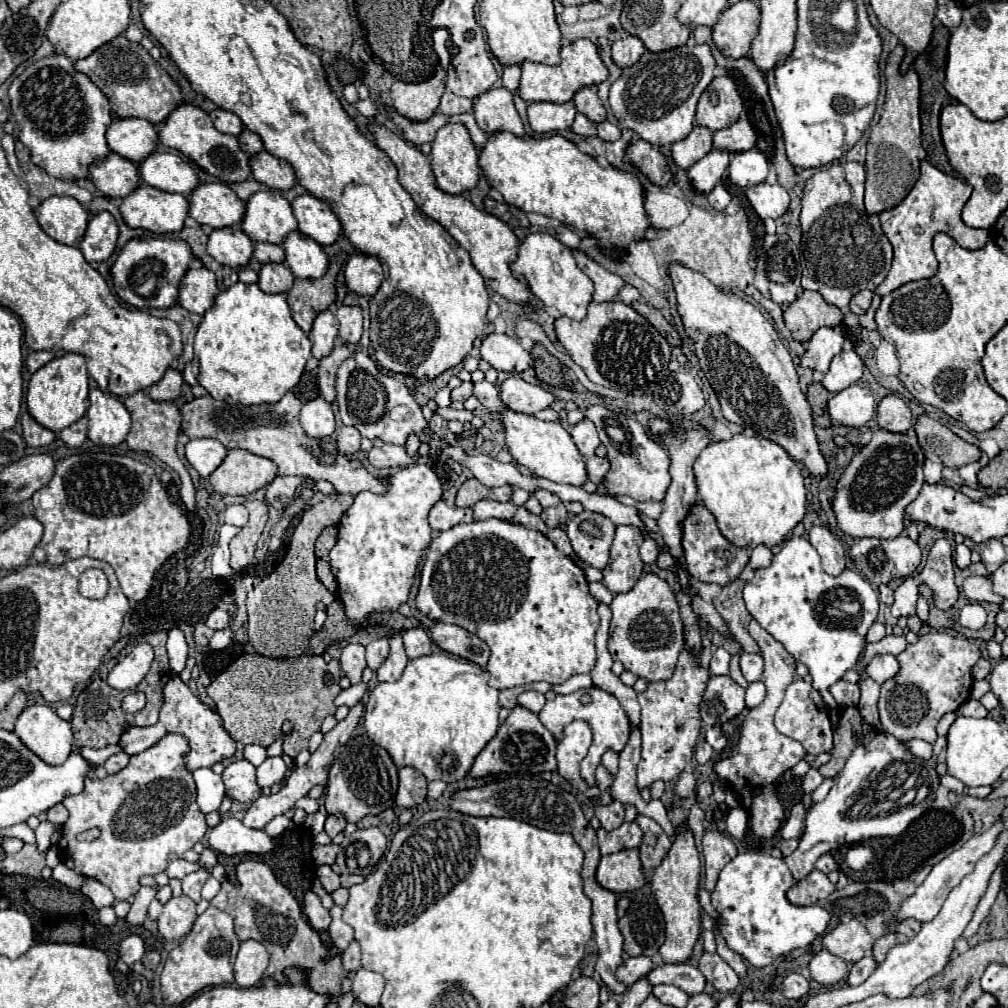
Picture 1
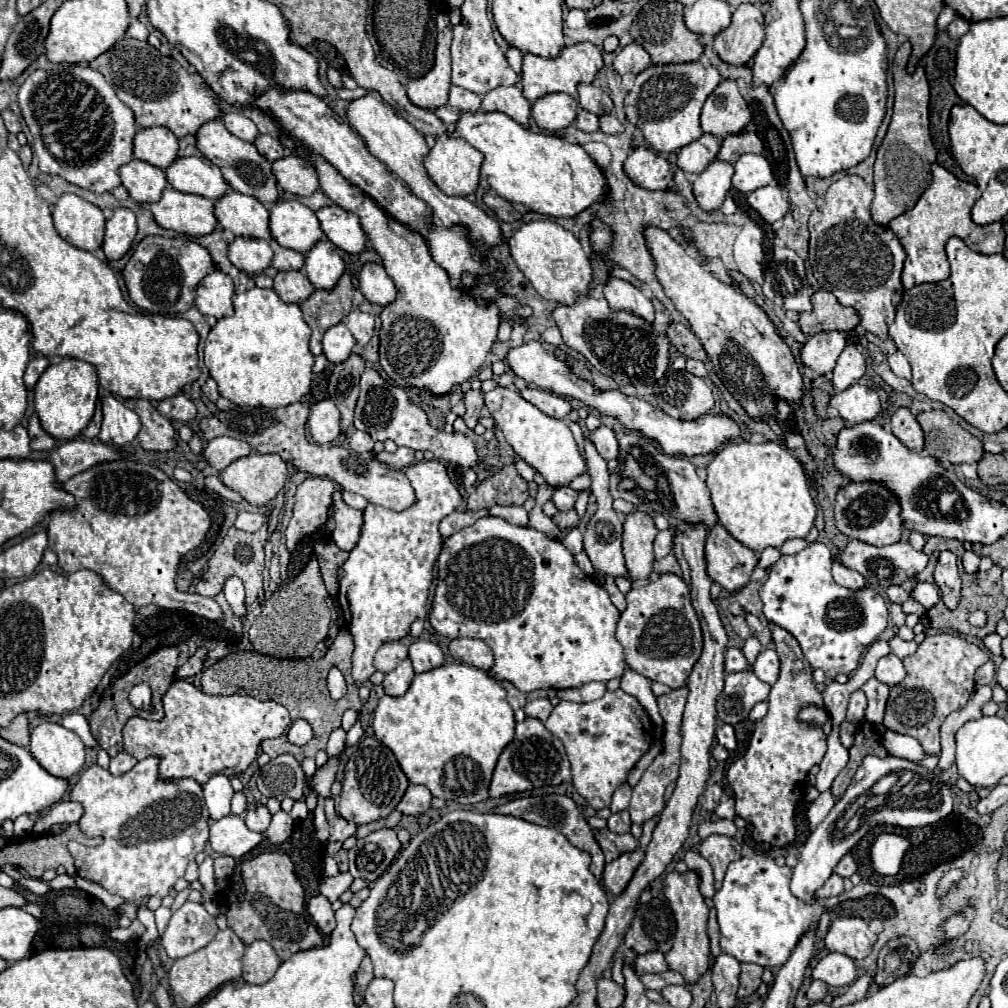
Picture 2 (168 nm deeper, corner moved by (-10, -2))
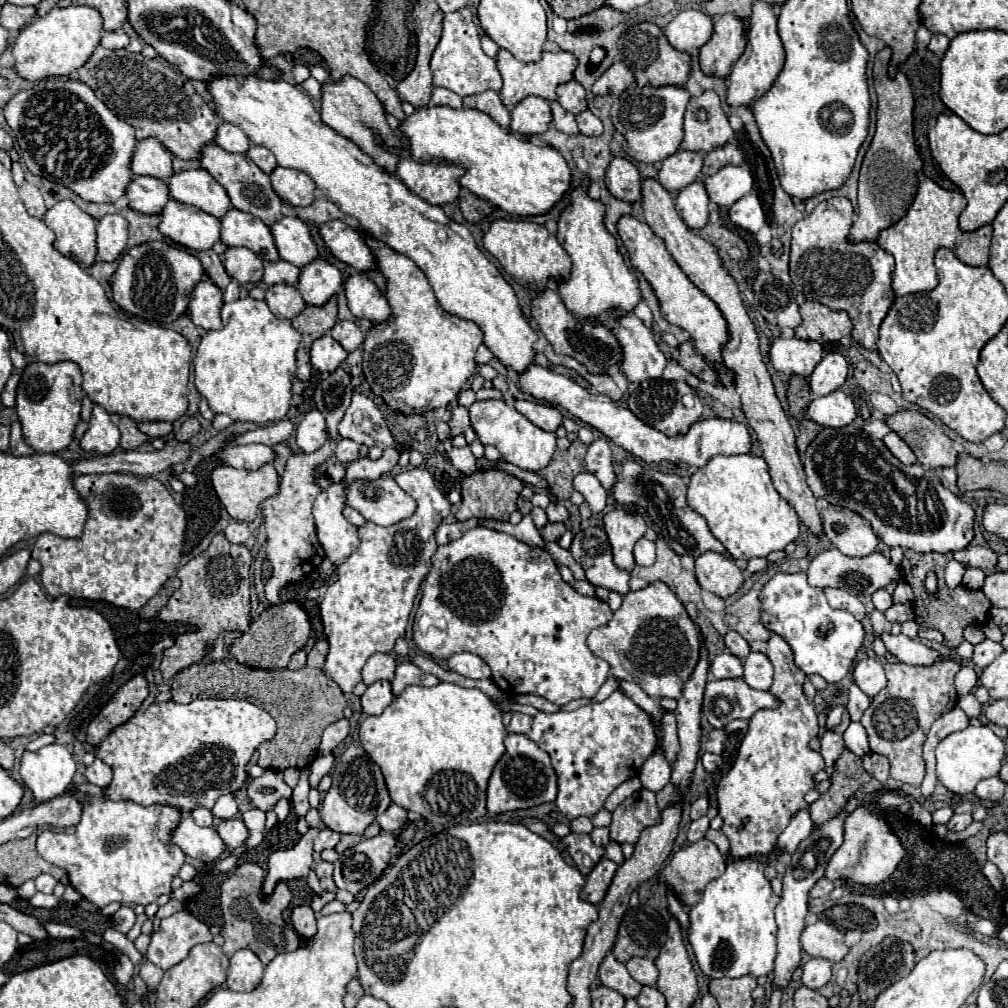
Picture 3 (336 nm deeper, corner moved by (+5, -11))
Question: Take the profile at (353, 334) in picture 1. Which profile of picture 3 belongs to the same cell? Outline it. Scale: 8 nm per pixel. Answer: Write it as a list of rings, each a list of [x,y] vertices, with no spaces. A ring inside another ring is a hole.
[[[337,321],[335,327],[331,329],[331,337],[335,341],[339,341],[349,353],[355,351],[357,347],[361,347],[361,343],[365,341],[363,331],[353,321]]]

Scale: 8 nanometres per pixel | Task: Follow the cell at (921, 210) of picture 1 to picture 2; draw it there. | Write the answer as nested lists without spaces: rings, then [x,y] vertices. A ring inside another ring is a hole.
[[[932,164],[932,182],[926,188],[926,192],[920,196],[916,206],[900,216],[896,216],[888,228],[898,236],[906,250],[904,270],[902,270],[902,286],[904,290],[910,290],[912,286],[924,284],[924,282],[942,282],[950,275],[950,264],[945,252],[945,244],[948,238],[958,236],[964,240],[968,248],[980,254],[996,254],[1004,250],[1006,234],[1002,230],[1002,224],[988,224],[978,226],[972,222],[970,210],[974,202],[980,198],[980,190],[972,182],[958,180],[954,174],[944,170],[938,164]]]

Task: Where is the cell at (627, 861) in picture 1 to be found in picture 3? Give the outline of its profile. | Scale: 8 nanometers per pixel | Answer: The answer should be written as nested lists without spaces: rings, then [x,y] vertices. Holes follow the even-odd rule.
[[[601,859],[601,861],[593,867],[593,871],[587,875],[587,883],[585,883],[583,891],[581,891],[581,899],[583,899],[583,901],[589,901],[589,903],[593,903],[593,905],[601,903],[601,899],[605,897],[607,887],[609,887],[615,871],[617,871],[617,865],[615,865],[613,861]]]

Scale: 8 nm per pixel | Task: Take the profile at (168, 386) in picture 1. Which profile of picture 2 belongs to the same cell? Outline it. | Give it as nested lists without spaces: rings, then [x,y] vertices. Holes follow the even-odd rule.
[[[178,392],[176,396],[172,398],[164,398],[156,404],[158,412],[170,420],[180,420],[180,422],[188,422],[196,416],[196,406],[194,402],[184,394],[184,392]]]

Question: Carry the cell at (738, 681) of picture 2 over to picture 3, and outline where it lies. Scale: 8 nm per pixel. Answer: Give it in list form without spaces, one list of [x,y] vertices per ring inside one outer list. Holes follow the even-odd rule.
[[[711,679],[705,687],[703,713],[715,729],[733,719],[751,719],[759,709],[775,709],[777,697],[769,691],[751,689],[743,679]]]

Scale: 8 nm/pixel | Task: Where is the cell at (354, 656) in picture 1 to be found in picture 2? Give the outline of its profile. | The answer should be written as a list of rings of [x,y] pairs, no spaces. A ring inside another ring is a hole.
[[[438,460],[412,464],[408,468],[408,478],[416,492],[416,502],[402,512],[368,504],[360,540],[342,564],[344,578],[340,580],[338,602],[356,642],[352,654],[352,676],[356,682],[366,682],[376,672],[372,658],[382,644],[402,640],[410,634],[410,624],[426,616],[434,562],[442,550],[438,524],[462,502],[460,492]]]

